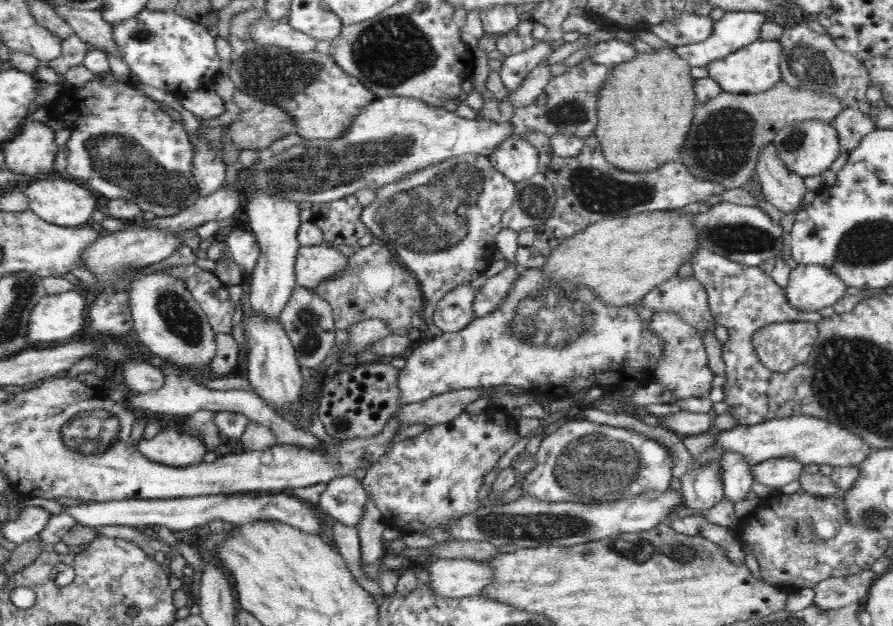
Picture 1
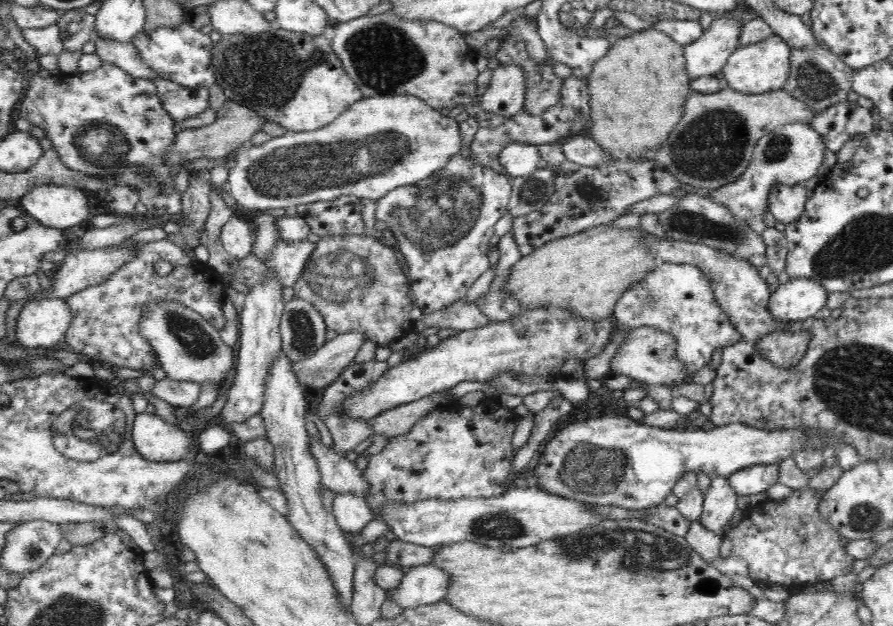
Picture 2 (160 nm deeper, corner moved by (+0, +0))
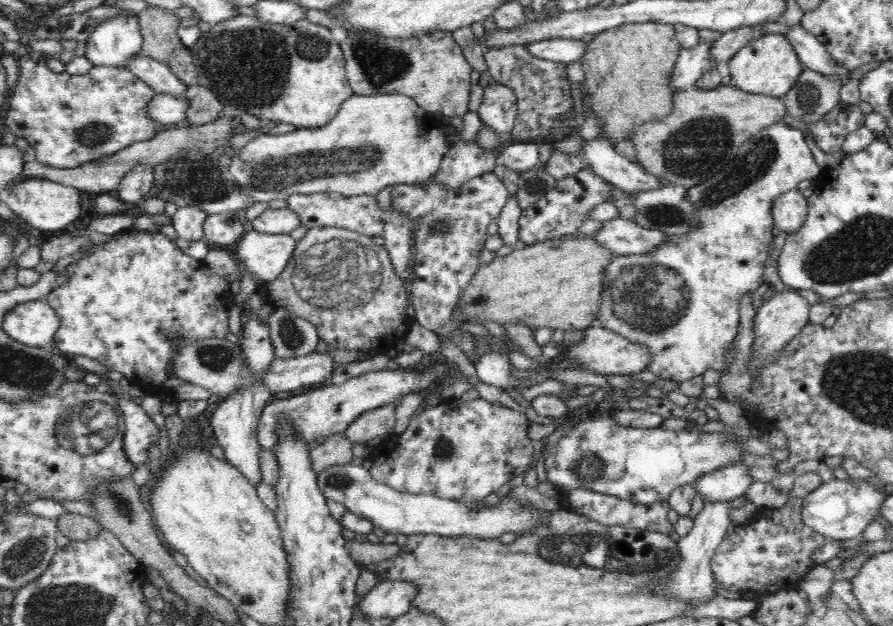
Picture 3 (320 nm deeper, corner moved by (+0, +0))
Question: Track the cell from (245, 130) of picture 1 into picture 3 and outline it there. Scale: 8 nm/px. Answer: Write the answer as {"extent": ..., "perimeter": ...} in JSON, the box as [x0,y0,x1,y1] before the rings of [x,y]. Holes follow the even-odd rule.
{"extent":[7,110,241,194],"perimeter":[[[223,110],[223,116],[216,123],[212,122],[198,127],[190,126],[190,128],[184,127],[182,129],[166,130],[160,132],[158,136],[154,136],[150,140],[132,143],[125,149],[119,150],[110,156],[84,163],[76,168],[54,168],[53,166],[42,164],[35,159],[24,165],[23,174],[19,178],[16,178],[7,188],[14,186],[20,180],[38,177],[38,179],[51,180],[77,188],[79,191],[96,192],[99,194],[115,193],[126,173],[140,163],[157,168],[162,163],[165,163],[173,154],[182,152],[183,150],[194,150],[210,154],[219,146],[229,144],[229,138],[234,136],[233,129],[241,125],[240,116],[238,116],[239,113],[236,110]]]}

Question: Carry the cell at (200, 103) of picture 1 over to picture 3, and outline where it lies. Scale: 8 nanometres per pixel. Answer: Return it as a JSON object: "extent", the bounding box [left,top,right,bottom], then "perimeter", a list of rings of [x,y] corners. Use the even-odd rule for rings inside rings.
{"extent":[146,85,199,125],"perimeter":[[[190,85],[184,98],[171,94],[155,94],[148,102],[146,115],[160,125],[176,124],[186,120],[186,111],[193,96],[199,91],[198,85]]]}

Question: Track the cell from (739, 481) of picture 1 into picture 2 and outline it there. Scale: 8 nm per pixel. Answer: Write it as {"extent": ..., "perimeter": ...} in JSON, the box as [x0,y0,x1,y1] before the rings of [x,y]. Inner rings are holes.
{"extent":[698,477,739,536],"perimeter":[[[726,477],[712,479],[712,484],[705,494],[704,510],[698,521],[706,530],[723,536],[724,528],[739,509],[736,504],[738,495],[734,487],[730,487]]]}

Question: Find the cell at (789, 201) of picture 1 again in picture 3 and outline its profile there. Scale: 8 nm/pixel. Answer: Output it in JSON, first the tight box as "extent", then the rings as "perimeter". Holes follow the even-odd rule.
{"extent":[771,188,807,234],"perimeter":[[[797,188],[776,197],[771,206],[774,224],[788,234],[802,228],[807,210],[807,198]]]}

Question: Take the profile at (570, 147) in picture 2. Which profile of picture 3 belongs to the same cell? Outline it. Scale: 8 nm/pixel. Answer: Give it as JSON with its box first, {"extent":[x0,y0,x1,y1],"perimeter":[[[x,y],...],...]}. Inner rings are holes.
{"extent":[578,138,661,194],"perimeter":[[[604,138],[585,141],[580,149],[582,154],[578,158],[582,160],[582,164],[588,163],[592,172],[624,192],[632,194],[661,187],[660,177],[650,174],[642,165],[617,153]]]}

